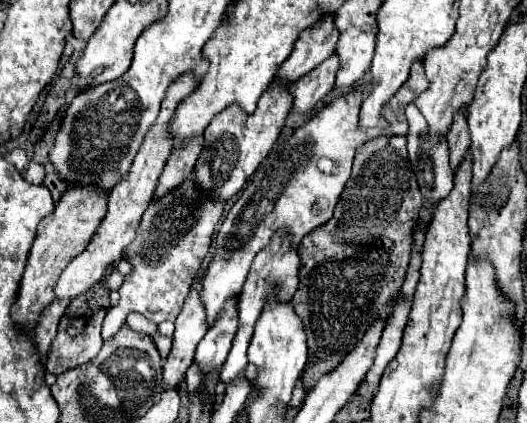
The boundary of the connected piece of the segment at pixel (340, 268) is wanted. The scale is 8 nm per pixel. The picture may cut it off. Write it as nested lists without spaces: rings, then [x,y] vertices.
[[[380,137],[354,157],[352,175],[342,191],[334,217],[310,231],[300,247],[300,285],[292,307],[304,323],[310,361],[302,373],[306,391],[358,345],[368,327],[378,321],[380,309],[388,307],[400,293],[406,277],[412,225],[420,217],[422,193],[406,153],[406,137]]]

